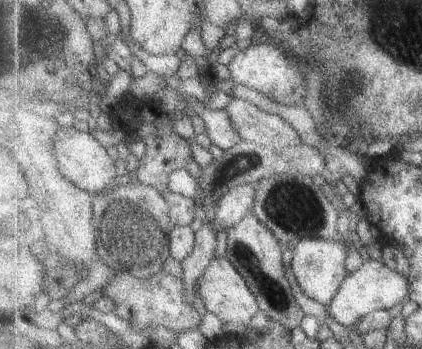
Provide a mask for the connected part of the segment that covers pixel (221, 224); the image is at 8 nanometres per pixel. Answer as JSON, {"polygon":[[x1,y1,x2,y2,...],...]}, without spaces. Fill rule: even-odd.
{"polygon":[[259,182,235,186,219,199,214,215,216,232,216,228,228,231,252,211,257,200,257,184]]}

